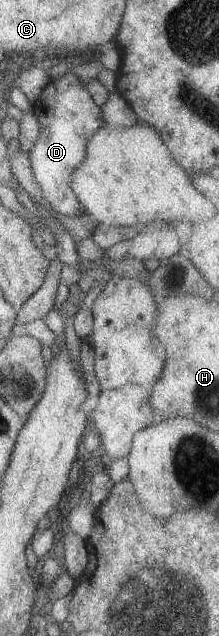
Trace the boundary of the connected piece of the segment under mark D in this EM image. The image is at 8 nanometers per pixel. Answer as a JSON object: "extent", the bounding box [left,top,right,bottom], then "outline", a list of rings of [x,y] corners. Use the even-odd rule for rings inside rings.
{"extent":[28,71,104,218],"outline":[[[70,71],[50,81],[43,88],[34,107],[39,136],[28,154],[33,180],[52,213],[67,218],[80,216],[84,209],[69,188],[69,176],[85,158],[85,144],[89,136],[104,124],[101,109],[95,105],[85,85]]]}

